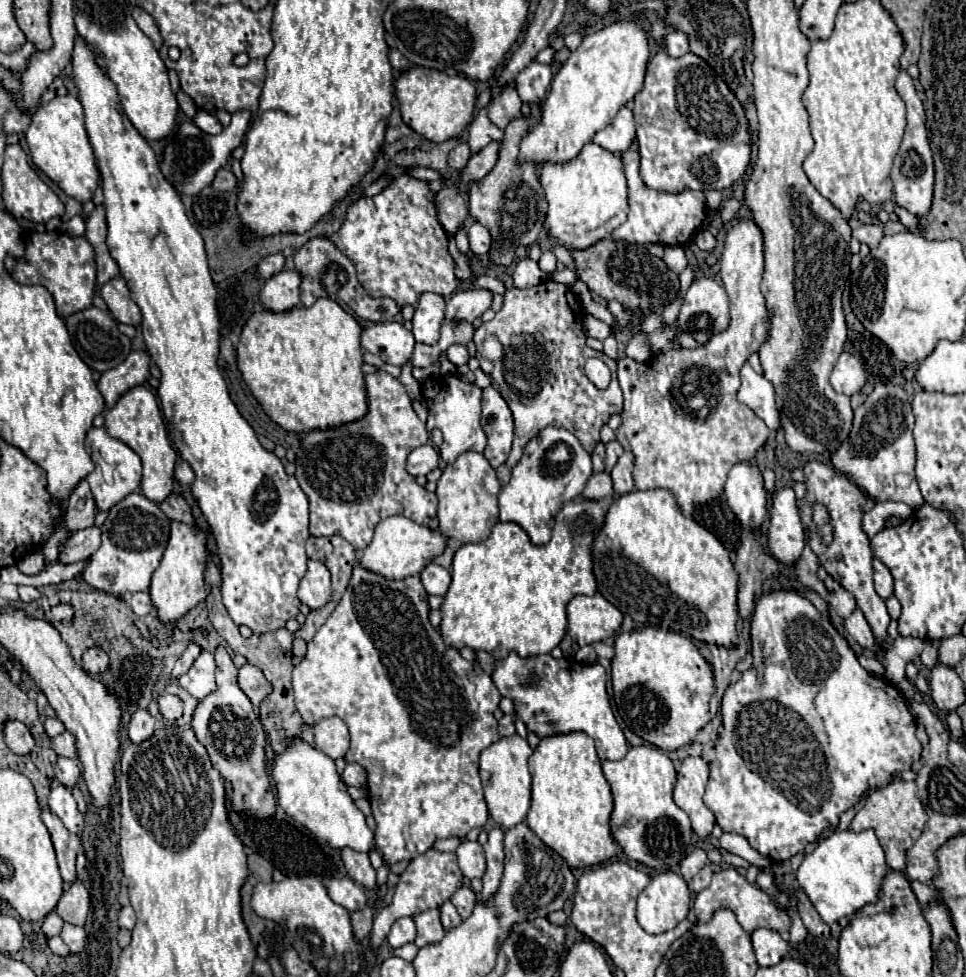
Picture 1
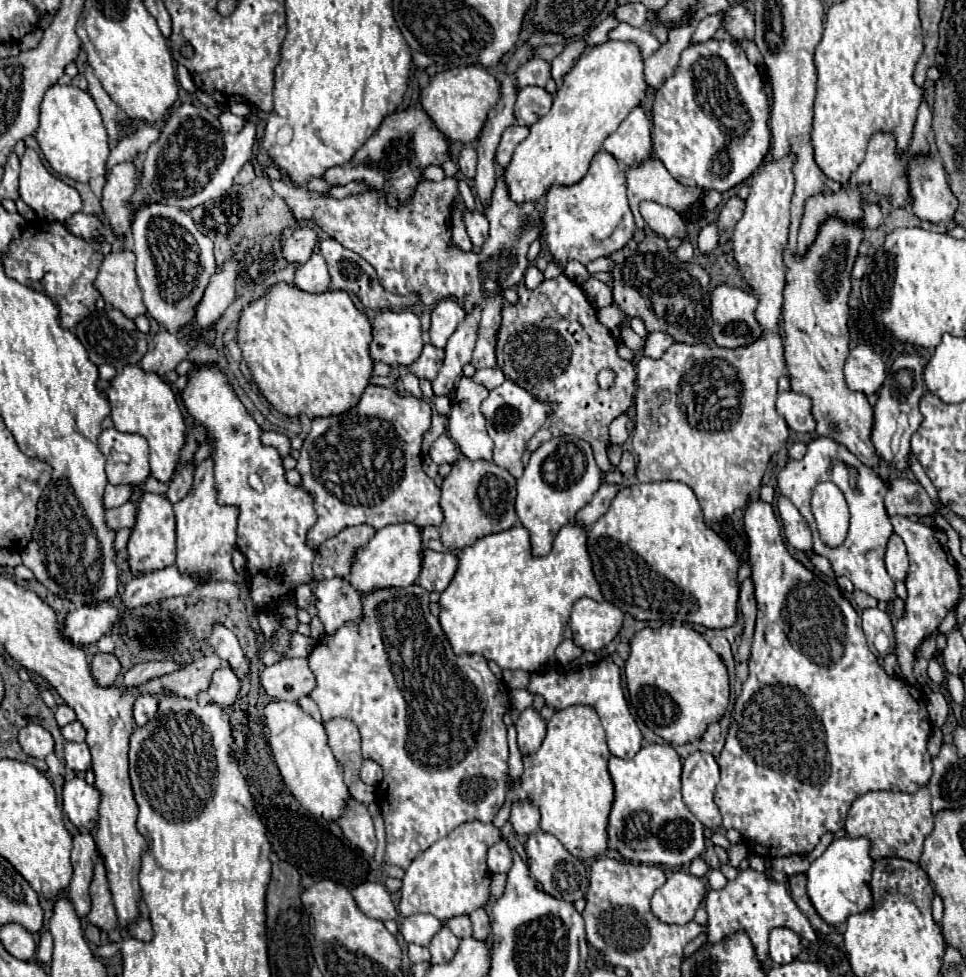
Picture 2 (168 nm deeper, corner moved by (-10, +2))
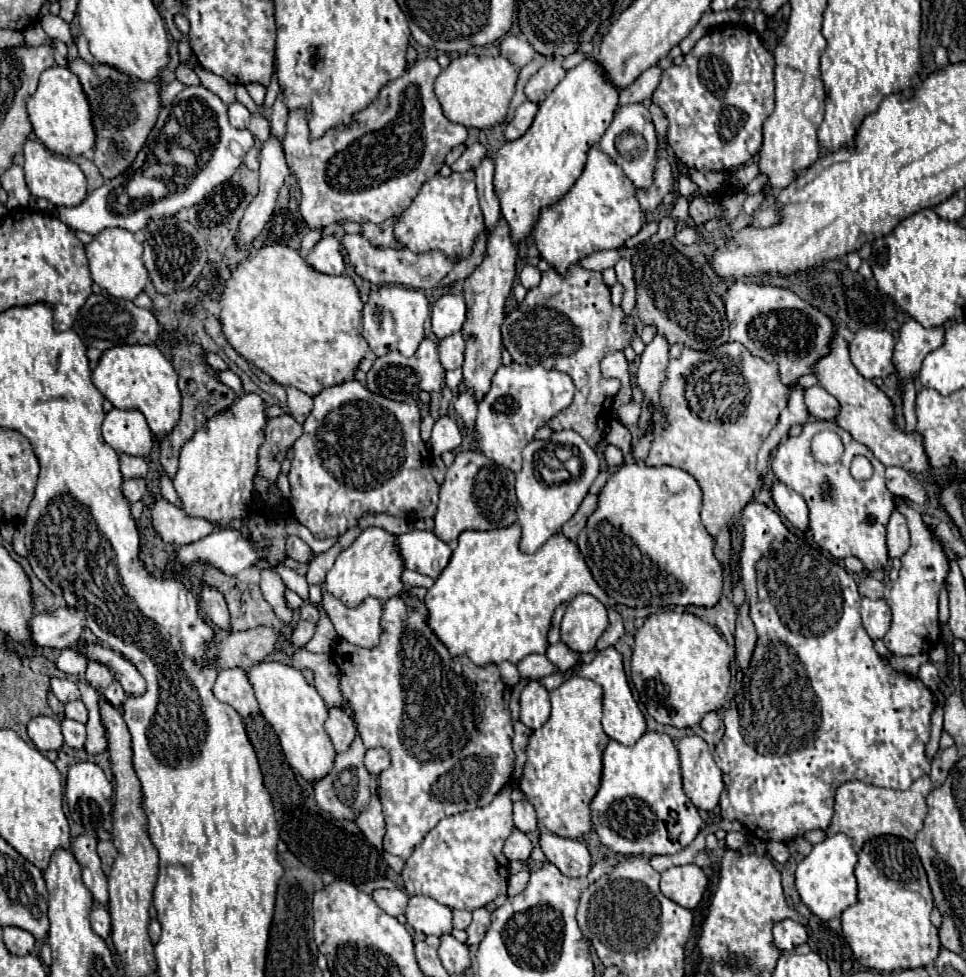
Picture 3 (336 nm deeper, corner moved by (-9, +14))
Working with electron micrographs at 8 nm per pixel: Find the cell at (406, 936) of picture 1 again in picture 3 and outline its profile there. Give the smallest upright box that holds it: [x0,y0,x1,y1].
[406,897,452,935]

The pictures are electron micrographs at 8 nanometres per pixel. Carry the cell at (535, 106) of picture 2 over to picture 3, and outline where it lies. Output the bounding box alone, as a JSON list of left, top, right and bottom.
[526,59,566,103]

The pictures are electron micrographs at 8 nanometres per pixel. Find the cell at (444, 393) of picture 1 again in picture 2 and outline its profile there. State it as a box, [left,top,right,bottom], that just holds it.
[447,377,493,459]

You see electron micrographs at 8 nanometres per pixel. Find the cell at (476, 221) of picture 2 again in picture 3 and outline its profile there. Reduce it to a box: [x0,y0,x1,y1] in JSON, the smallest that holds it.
[394,169,484,257]

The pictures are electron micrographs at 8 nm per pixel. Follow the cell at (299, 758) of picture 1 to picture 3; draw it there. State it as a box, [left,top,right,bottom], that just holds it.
[246,661,336,783]

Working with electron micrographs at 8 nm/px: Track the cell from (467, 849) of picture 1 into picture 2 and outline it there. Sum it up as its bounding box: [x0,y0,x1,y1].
[487,841,511,873]

